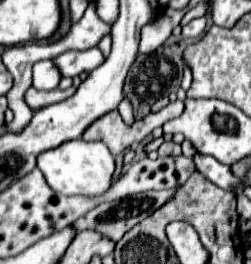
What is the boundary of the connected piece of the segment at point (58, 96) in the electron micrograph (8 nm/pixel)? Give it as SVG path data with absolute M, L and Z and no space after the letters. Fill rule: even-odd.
M31 86L25 93L24 99L31 109L40 109L49 104L60 102L69 98L76 92L76 88L71 86L69 89L60 90L59 88L50 91L40 91Z

